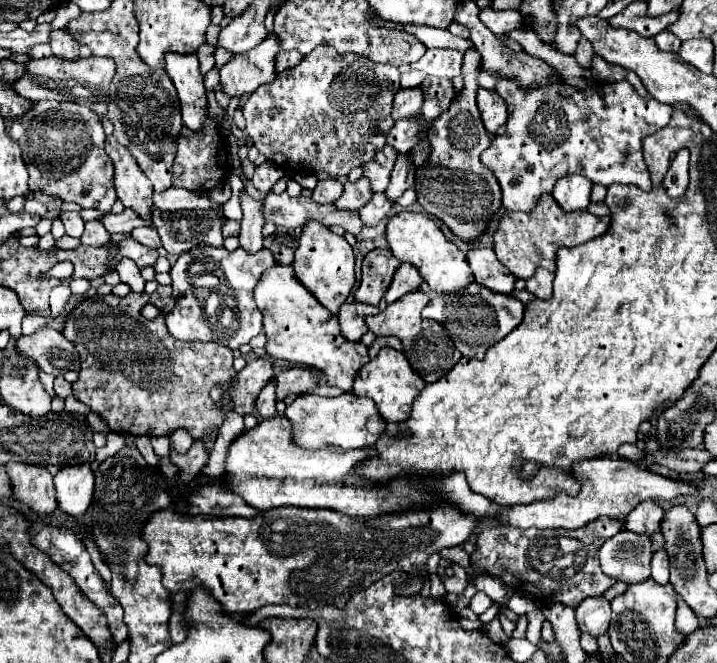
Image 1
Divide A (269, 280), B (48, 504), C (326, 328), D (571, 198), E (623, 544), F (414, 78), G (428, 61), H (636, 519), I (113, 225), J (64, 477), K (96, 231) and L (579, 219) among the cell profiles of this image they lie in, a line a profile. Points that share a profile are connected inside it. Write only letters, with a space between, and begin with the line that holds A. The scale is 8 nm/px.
A C
B
D
E
F
G
H
I
J
K
L

